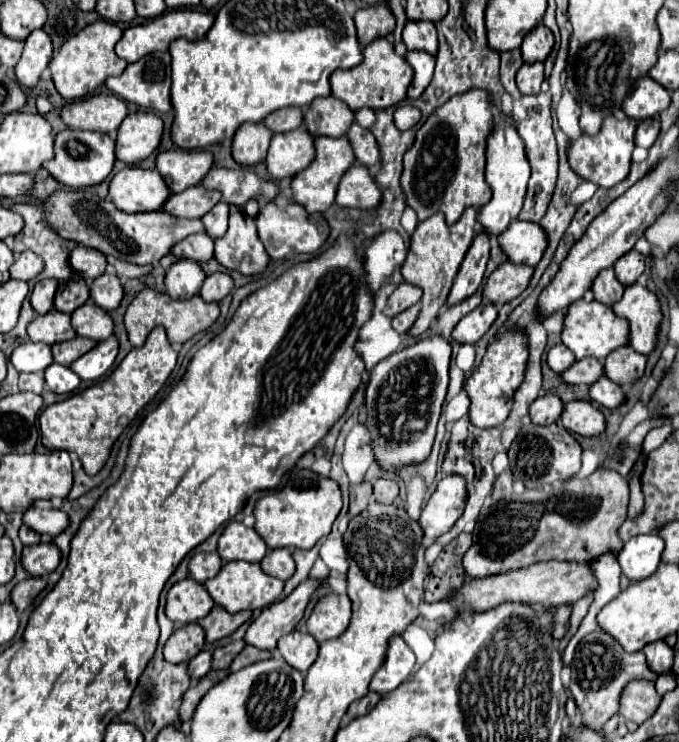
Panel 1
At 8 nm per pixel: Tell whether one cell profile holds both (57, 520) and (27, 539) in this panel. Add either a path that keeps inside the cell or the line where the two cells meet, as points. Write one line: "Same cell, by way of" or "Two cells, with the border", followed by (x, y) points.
Two cells, with the border (23, 525), (29, 526), (30, 528), (32, 528), (32, 530), (35, 530), (36, 532), (38, 532), (38, 534), (41, 534), (43, 537)

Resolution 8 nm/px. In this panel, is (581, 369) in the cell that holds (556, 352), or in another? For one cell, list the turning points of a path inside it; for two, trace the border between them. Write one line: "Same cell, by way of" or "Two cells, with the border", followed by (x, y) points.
Two cells, with the border (560, 375), (564, 370), (567, 370), (575, 362), (575, 360)

